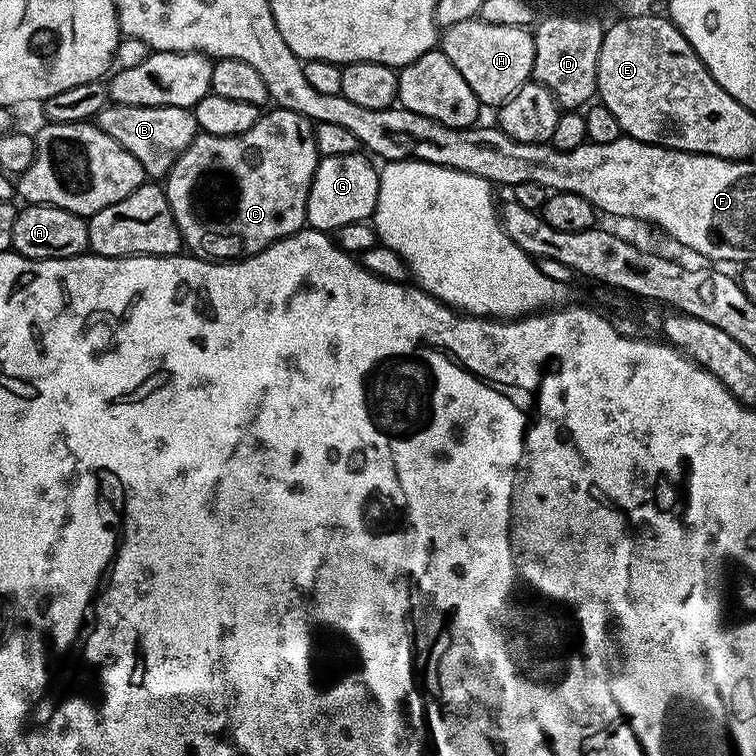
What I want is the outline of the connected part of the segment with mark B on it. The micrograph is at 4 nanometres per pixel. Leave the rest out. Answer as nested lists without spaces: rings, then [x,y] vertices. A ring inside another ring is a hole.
[[[109,102],[106,107],[96,115],[94,121],[97,128],[102,130],[102,134],[110,134],[118,146],[130,150],[134,158],[144,167],[144,175],[148,178],[164,178],[174,166],[174,162],[184,153],[186,146],[198,135],[196,117],[187,108],[178,106],[122,106]]]

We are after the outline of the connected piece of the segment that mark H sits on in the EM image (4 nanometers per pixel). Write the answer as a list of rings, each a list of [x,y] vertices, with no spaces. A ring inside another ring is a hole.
[[[479,18],[458,22],[458,26],[443,29],[438,40],[439,51],[454,62],[454,70],[466,78],[466,86],[474,90],[481,105],[499,106],[532,80],[536,57],[536,38],[528,28],[496,26]]]

